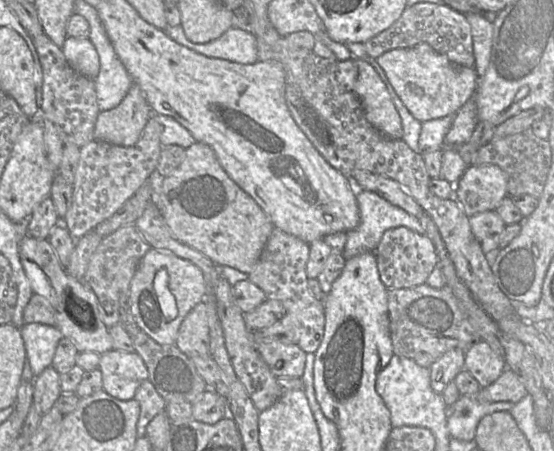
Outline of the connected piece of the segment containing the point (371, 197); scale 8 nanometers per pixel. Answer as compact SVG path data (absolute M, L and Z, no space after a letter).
M356 187L355 190L360 212L358 226L348 232L335 232L323 237L334 252L342 252L345 260L364 252L375 252L384 232L391 228L404 226L419 234L426 235L426 229L419 222L418 218L412 216L401 207L390 203L375 192L366 190L362 194L362 192L357 191Z

